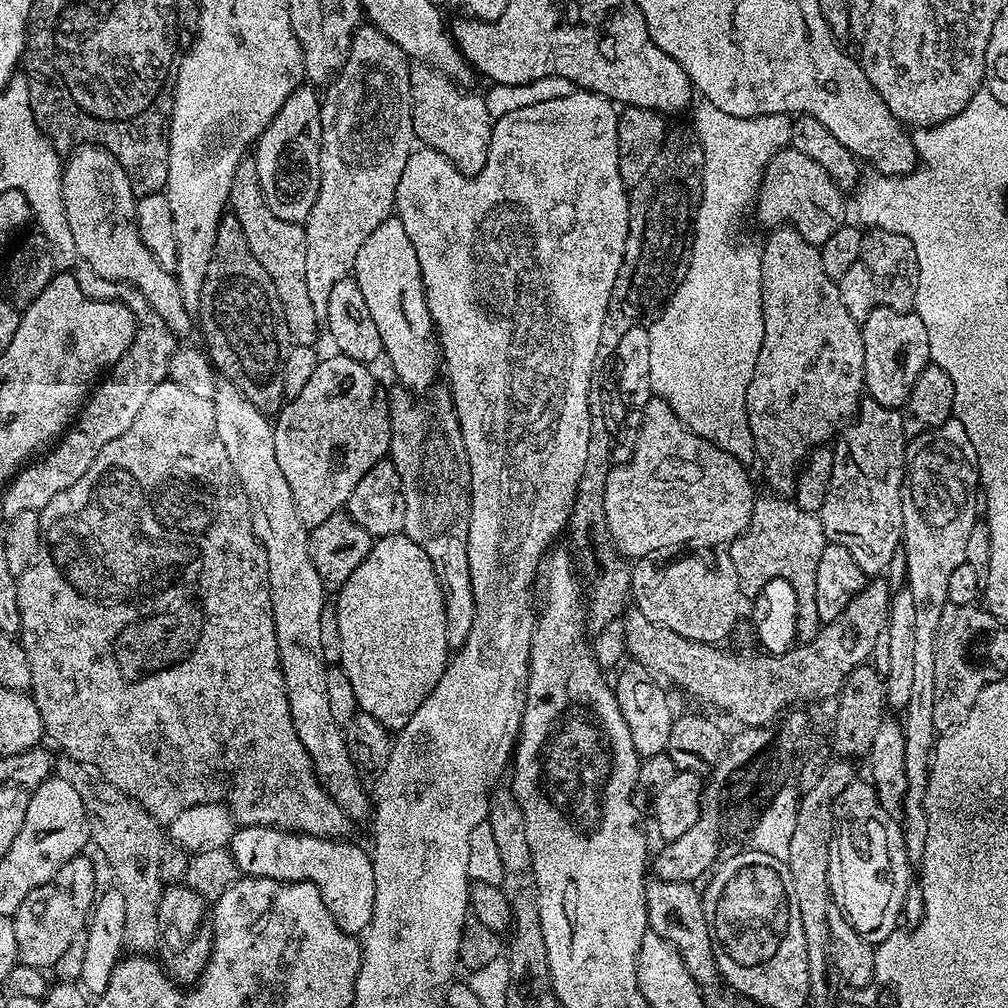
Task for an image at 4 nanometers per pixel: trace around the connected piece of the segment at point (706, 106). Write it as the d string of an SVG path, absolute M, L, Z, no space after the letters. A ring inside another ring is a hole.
M701 99L695 105L696 113L693 114L691 123L694 125L698 138L702 142L704 151L704 170L702 182L702 194L700 195L700 205L696 208L693 221L693 234L690 238L690 253L688 255L688 269L684 279L680 281L677 288L671 289L666 303L659 316L653 319L648 333L650 334L650 386L653 393L659 399L665 400L674 410L674 414L683 424L688 425L688 429L702 438L711 440L717 444L723 452L728 452L736 457L737 460L747 461L747 456L753 455L752 431L748 425L748 411L746 410L746 390L750 386L750 378L754 378L754 366L758 362L758 350L762 350L762 334L764 333L764 323L762 322L762 266L760 265L760 248L752 244L740 244L736 237L736 219L743 214L744 210L753 205L760 186L760 181L764 179L764 167L772 161L773 156L781 148L788 144L792 120L787 115L782 116L755 116L754 118L734 118L734 114L726 114L723 110L718 110L709 100Z

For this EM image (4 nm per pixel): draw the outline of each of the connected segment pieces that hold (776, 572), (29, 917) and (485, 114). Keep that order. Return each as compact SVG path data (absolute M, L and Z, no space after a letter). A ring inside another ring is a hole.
M767 495L753 503L747 530L726 548L727 559L734 566L734 574L740 583L740 595L755 597L766 582L786 578L786 582L792 580L790 586L796 584L794 594L800 592L800 596L808 596L808 600L812 600L818 558L822 558L822 550L829 544L822 522L817 513L804 512L791 499Z
M88 854L70 858L50 882L26 894L22 906L18 906L16 915L11 917L14 939L18 942L19 963L41 970L51 969L75 936L85 931L97 895L92 856Z
M413 63L410 67L410 98L412 99L412 125L414 137L421 145L438 150L462 174L476 176L486 166L488 147L492 137L494 118L489 114L484 96L467 92L449 76L443 76L428 64Z

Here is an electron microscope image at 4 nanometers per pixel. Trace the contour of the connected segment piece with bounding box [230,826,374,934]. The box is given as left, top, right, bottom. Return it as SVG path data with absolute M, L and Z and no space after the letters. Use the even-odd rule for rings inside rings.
M237 827L230 851L244 876L265 876L290 882L310 882L322 894L326 910L344 932L360 934L374 914L374 866L372 857L344 838L305 836L282 828Z

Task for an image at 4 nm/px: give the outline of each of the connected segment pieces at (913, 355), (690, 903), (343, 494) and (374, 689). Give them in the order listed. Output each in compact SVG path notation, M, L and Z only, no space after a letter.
M877 306L870 310L868 317L860 324L860 333L867 395L887 408L903 409L918 374L922 374L932 359L926 325L914 310L899 312Z
M652 878L644 885L644 897L649 929L674 945L682 958L684 969L697 982L705 982L717 979L718 969L714 963L714 932L704 913L701 893L696 887L695 883L666 882Z
M331 355L317 363L302 394L291 397L274 420L274 454L278 454L278 466L282 466L282 474L286 474L286 482L290 482L290 494L294 494L298 518L302 518L304 527L309 530L322 526L330 514L347 505L354 486L362 482L362 474L385 459L392 446L388 406L385 397L380 397L376 389L373 369L349 356Z
M403 532L379 537L373 543L370 554L346 578L335 597L336 621L340 635L340 662L350 686L354 686L356 707L370 714L389 730L399 730L414 718L414 710L426 702L430 690L438 686L438 678L446 670L450 649L446 638L446 606L444 592L434 574L431 558Z

